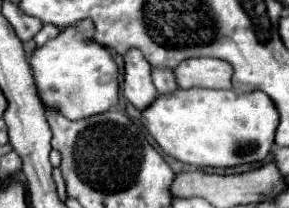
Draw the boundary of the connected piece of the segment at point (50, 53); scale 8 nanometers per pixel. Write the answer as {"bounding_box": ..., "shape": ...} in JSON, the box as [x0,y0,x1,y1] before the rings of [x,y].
{"bounding_box":[30,19,118,119],"shape":[[[84,19],[60,31],[54,41],[38,47],[30,57],[38,95],[48,107],[58,107],[68,119],[84,119],[104,113],[118,103],[118,67],[108,49],[94,41],[92,19]]]}

